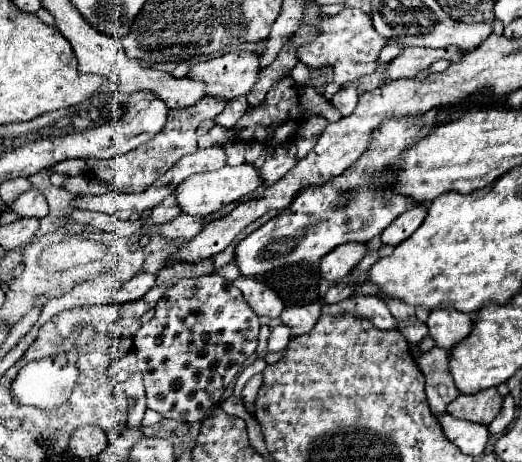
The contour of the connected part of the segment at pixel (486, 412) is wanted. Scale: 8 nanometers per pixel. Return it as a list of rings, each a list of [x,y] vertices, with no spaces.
[[[487,388],[471,396],[461,394],[455,402],[447,406],[447,412],[451,412],[453,418],[471,420],[487,426],[499,414],[501,406],[503,406],[503,396],[497,392],[497,388]]]

